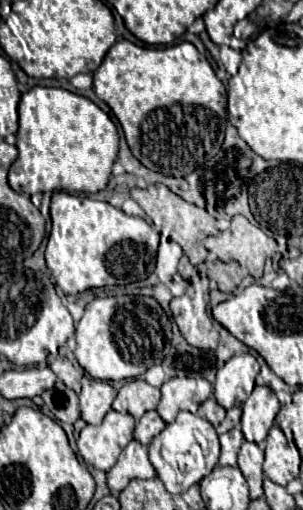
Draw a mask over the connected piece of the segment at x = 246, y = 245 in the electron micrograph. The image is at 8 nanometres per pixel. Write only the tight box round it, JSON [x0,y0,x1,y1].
[208,215,277,280]

